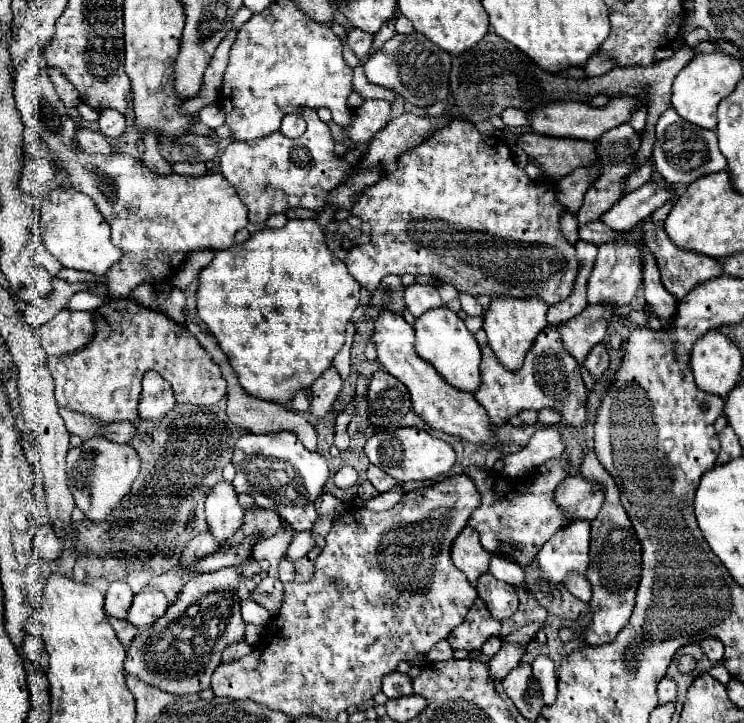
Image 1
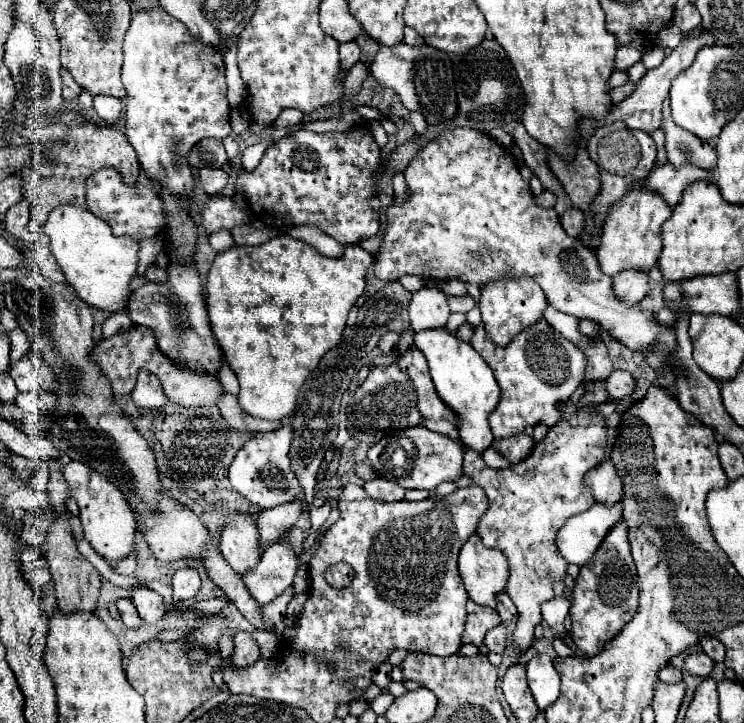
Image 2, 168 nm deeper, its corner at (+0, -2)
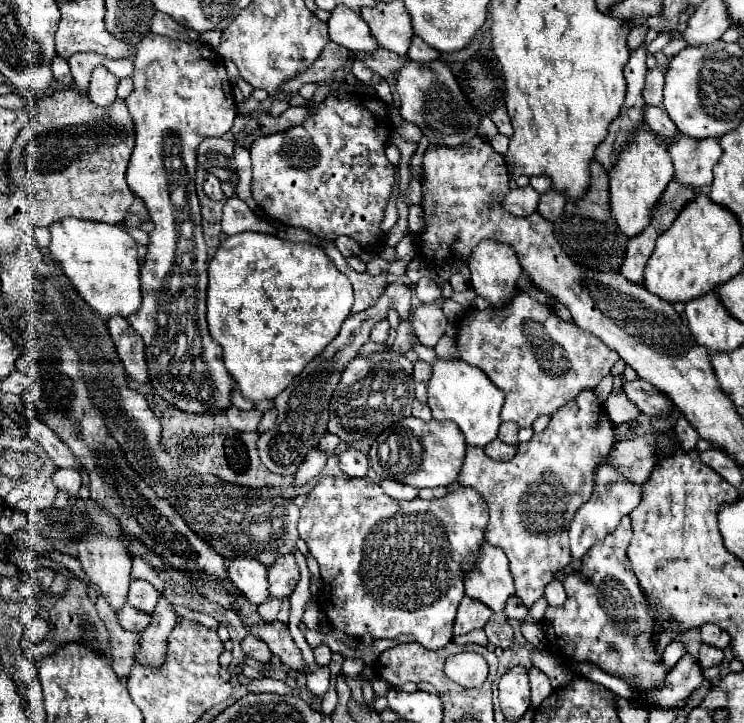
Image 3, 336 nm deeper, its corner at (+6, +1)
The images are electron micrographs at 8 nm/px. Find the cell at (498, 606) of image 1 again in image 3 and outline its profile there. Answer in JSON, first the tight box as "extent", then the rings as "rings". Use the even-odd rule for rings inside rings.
{"extent":[504,596,528,620],"rings":[[[510,596],[506,602],[506,608],[504,608],[504,614],[510,620],[524,620],[528,616],[528,610],[522,608],[522,604],[518,604],[518,600],[514,600],[514,596]]]}

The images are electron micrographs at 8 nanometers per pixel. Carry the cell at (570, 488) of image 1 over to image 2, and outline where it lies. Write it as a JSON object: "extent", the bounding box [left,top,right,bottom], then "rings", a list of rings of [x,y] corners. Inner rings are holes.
{"extent":[584,459,624,505],"rings":[[[604,459],[596,469],[588,471],[586,477],[584,477],[586,485],[592,489],[594,493],[594,499],[598,503],[604,503],[604,505],[614,505],[622,499],[624,495],[624,489],[622,489],[622,483],[620,483],[620,477],[616,473],[616,467],[610,459]]]}

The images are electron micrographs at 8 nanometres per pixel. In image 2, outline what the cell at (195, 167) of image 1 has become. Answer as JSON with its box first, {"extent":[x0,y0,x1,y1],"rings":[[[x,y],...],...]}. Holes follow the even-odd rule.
{"extent":[198,167,228,195],"rings":[[[204,167],[204,169],[198,169],[198,179],[204,185],[204,189],[208,191],[208,195],[218,195],[228,183],[228,173],[222,169]]]}

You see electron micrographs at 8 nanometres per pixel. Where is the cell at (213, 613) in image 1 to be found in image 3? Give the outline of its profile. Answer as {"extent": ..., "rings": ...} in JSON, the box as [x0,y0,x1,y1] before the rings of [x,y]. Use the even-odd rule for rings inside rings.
{"extent":[268,554,300,596],"rings":[[[278,554],[272,566],[268,566],[268,592],[270,596],[290,596],[300,580],[298,566],[292,554]]]}

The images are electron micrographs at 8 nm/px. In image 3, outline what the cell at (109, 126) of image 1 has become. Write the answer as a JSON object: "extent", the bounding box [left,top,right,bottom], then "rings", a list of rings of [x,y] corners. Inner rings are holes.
{"extent":[86,66,118,106],"rings":[[[98,66],[92,72],[86,94],[96,106],[106,106],[116,100],[116,84],[118,84],[118,78],[114,74],[110,74],[104,66]]]}

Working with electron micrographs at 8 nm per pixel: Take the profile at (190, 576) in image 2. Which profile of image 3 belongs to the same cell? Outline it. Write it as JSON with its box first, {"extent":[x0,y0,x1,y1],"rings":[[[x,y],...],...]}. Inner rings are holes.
{"extent":[136,596,178,668],"rings":[[[162,596],[152,614],[150,626],[140,634],[140,648],[136,652],[136,658],[142,664],[150,664],[154,668],[158,668],[158,664],[162,664],[162,658],[166,652],[166,638],[172,632],[172,628],[176,626],[176,618],[178,618],[178,614],[172,608],[170,600],[166,600]]]}

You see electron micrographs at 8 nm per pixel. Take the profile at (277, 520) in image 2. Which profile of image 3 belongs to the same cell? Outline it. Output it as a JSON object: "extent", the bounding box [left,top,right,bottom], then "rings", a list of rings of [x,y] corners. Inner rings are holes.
{"extent":[292,450,326,490],"rings":[[[320,450],[310,452],[310,456],[306,456],[306,460],[300,464],[298,472],[294,474],[292,490],[304,488],[306,484],[314,482],[314,480],[316,480],[316,476],[320,476],[320,474],[322,474],[324,464],[326,464],[326,454],[324,454],[324,452],[320,452]]]}

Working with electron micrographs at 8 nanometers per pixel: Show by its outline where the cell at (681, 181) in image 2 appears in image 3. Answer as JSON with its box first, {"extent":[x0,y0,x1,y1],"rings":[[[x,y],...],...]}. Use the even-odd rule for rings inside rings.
{"extent":[668,136,722,188],"rings":[[[680,136],[668,146],[674,178],[682,186],[704,188],[712,184],[712,168],[722,156],[718,140],[694,140]]]}

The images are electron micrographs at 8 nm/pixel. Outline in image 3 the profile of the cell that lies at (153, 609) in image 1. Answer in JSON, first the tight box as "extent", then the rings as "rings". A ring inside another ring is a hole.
{"extent":[128,580,160,614],"rings":[[[132,580],[130,582],[128,602],[134,608],[138,608],[138,610],[142,610],[146,614],[152,614],[156,604],[158,604],[158,598],[160,598],[160,594],[150,582],[146,582],[146,580]]]}

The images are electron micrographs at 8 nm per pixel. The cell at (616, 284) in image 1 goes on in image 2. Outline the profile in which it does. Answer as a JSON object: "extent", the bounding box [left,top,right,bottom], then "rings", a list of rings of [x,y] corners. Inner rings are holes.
{"extent":[596,181,674,277],"rings":[[[646,181],[634,183],[628,193],[612,205],[608,211],[608,219],[604,221],[604,233],[602,233],[602,245],[596,253],[600,259],[600,267],[606,275],[614,277],[624,269],[652,269],[656,265],[656,259],[662,249],[662,223],[672,217],[674,207],[668,207],[660,195],[654,191],[648,191]]]}

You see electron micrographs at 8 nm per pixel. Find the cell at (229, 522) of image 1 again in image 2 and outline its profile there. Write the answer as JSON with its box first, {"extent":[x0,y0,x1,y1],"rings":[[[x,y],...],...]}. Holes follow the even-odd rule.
{"extent":[220,513,264,575],"rings":[[[226,513],[220,531],[220,551],[238,575],[252,569],[264,553],[254,519],[244,513]]]}

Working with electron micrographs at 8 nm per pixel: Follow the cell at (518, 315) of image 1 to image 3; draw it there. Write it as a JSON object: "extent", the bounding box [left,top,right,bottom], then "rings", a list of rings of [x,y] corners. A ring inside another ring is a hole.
{"extent":[468,240,522,310],"rings":[[[482,240],[472,252],[468,268],[470,268],[470,274],[472,274],[470,276],[472,290],[478,296],[482,296],[484,300],[488,300],[492,310],[502,310],[510,302],[510,298],[516,294],[516,280],[522,274],[522,266],[518,264],[516,252],[510,246],[490,242],[490,240]]]}

